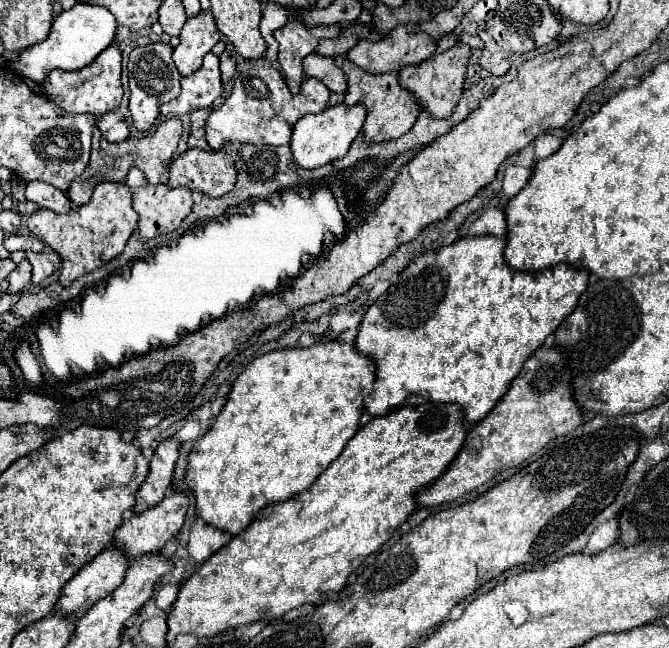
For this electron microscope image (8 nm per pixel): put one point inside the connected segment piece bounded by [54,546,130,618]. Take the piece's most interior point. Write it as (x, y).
(98, 578)

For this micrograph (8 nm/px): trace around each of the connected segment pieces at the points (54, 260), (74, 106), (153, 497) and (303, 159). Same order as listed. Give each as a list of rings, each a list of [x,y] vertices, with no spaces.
[[[46,250],[46,252],[40,252],[40,254],[26,252],[26,258],[32,264],[32,282],[34,284],[40,284],[54,270],[60,268],[60,256],[56,252],[52,252],[52,250]]]
[[[116,44],[112,48],[106,48],[88,68],[82,68],[80,72],[60,72],[52,70],[44,82],[42,88],[48,94],[48,98],[60,106],[66,112],[76,114],[106,114],[110,110],[116,110],[122,100],[122,84],[120,84],[120,66],[122,66],[122,52]]]
[[[172,438],[162,440],[154,452],[154,458],[150,460],[150,472],[136,494],[136,506],[134,506],[136,514],[162,502],[172,484],[172,472],[176,460],[178,460],[178,442]]]
[[[338,104],[338,106],[330,106],[326,108],[324,112],[320,114],[308,114],[308,116],[302,116],[294,128],[292,128],[292,140],[290,140],[290,148],[292,148],[292,154],[294,154],[294,160],[300,168],[320,168],[324,164],[330,164],[338,158],[342,158],[352,140],[358,136],[362,124],[366,120],[366,110],[356,104],[356,106],[346,106],[346,104]]]

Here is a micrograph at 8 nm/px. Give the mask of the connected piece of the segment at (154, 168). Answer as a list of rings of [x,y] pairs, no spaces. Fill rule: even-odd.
[[[95,116],[95,124],[92,132],[92,156],[90,156],[90,164],[88,168],[70,184],[68,188],[68,198],[76,204],[76,206],[82,206],[90,200],[96,184],[100,182],[108,182],[108,180],[114,180],[114,182],[124,182],[126,180],[126,174],[132,166],[140,168],[146,176],[146,180],[150,184],[160,184],[160,176],[168,170],[170,162],[172,162],[172,154],[178,146],[178,140],[180,140],[180,134],[182,134],[182,120],[180,118],[168,118],[164,120],[154,134],[150,136],[144,136],[144,138],[126,138],[122,142],[108,142],[100,130],[97,128],[97,121],[99,116]]]

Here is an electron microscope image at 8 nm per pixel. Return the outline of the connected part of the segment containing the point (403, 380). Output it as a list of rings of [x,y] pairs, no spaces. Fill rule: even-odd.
[[[468,236],[468,238],[456,240],[450,246],[444,246],[440,250],[432,250],[428,254],[422,254],[422,264],[412,262],[406,268],[406,272],[402,274],[402,278],[396,280],[394,286],[390,286],[388,292],[384,292],[374,304],[370,304],[368,312],[364,314],[364,318],[360,322],[354,348],[360,354],[374,360],[374,366],[376,366],[374,390],[370,394],[370,400],[364,400],[364,410],[370,416],[384,416],[384,414],[388,414],[400,408],[400,406],[406,406],[406,404],[424,404],[424,402],[444,404],[444,402],[448,402],[448,404],[460,404],[462,406],[466,424],[480,422],[494,408],[494,404],[500,400],[500,396],[506,394],[508,384],[520,372],[522,364],[538,350],[538,346],[544,344],[544,340],[558,328],[558,324],[574,310],[574,306],[578,302],[578,296],[586,290],[586,282],[588,282],[588,270],[572,268],[568,264],[558,264],[558,266],[552,266],[548,270],[528,272],[528,274],[508,268],[504,264],[504,238],[496,238],[496,236]]]

